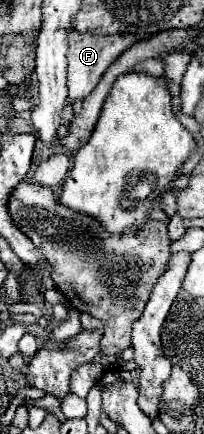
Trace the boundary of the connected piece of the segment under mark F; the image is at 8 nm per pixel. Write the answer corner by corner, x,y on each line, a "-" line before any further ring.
76,29
68,35
68,91
70,91
70,103
78,97
86,97
100,81
102,73
134,43
142,41
146,37
134,35
134,33
122,33
122,35
90,35
90,33
78,33

